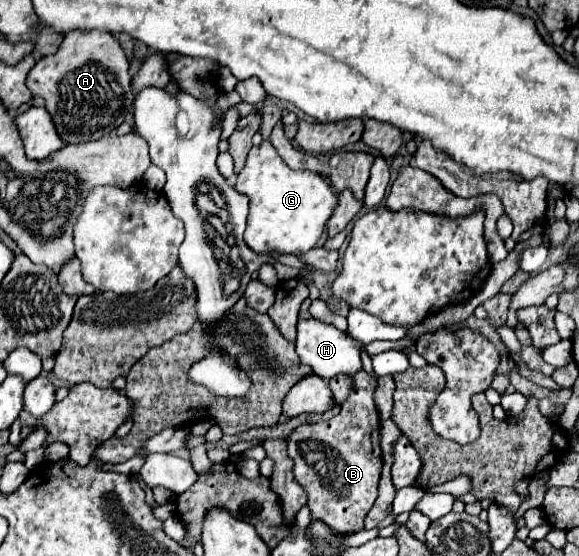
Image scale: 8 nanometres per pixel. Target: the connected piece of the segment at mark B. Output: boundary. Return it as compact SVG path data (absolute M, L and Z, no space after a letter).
M360 369L352 377L354 389L342 403L340 415L314 425L300 425L288 437L288 455L294 461L294 477L308 493L312 521L326 523L338 535L358 533L364 517L378 497L382 471L380 417L374 405L376 377Z

